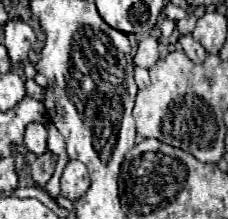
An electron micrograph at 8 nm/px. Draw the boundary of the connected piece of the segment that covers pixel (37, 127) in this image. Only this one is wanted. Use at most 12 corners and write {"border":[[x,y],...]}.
{"border":[[26,127],[24,145],[30,153],[46,153],[46,127]]}

